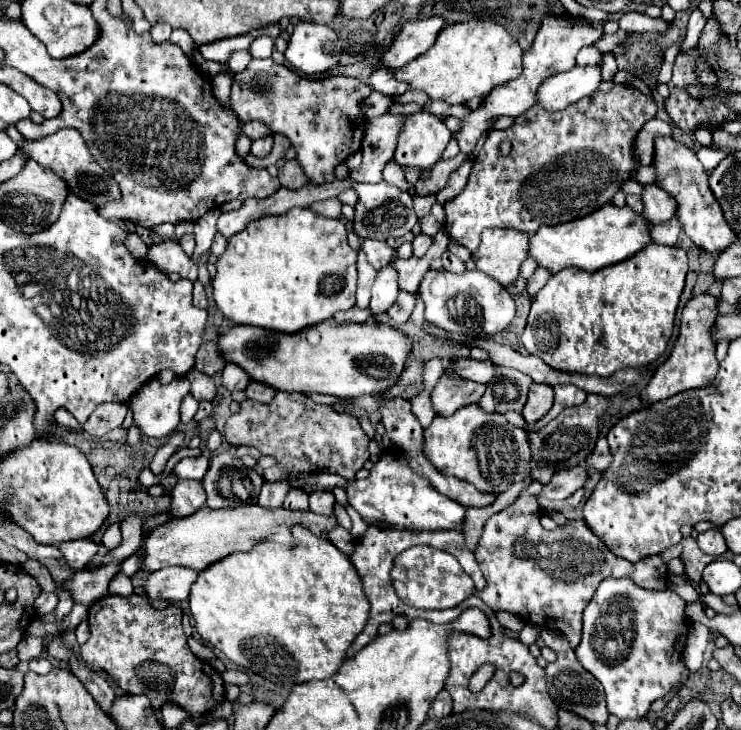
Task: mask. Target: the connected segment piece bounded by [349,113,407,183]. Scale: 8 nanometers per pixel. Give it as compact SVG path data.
M385 113L381 117L369 119L365 137L363 137L363 163L359 169L349 171L351 181L357 183L379 183L381 169L389 159L393 159L399 133L403 129L403 121L407 115L403 113Z

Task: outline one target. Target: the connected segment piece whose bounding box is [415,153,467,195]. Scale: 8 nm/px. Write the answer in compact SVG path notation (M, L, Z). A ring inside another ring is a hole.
M459 153L459 155L451 157L451 159L437 161L433 167L429 167L427 177L425 179L419 179L415 183L417 195L435 195L435 193L439 193L447 185L447 179L449 179L451 171L455 171L465 159L467 159L467 155Z

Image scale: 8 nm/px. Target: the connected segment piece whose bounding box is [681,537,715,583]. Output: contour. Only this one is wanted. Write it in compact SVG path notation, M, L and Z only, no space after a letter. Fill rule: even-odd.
M683 537L681 545L683 545L681 561L683 561L683 565L685 565L685 577L687 577L691 583L699 583L699 581L701 581L701 573L703 573L707 561L713 561L715 557L705 555L705 553L697 547L697 541L695 541L693 537Z

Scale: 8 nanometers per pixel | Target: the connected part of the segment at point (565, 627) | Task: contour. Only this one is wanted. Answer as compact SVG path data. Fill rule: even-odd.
M523 491L507 509L495 513L487 519L483 535L479 539L479 545L475 549L475 559L481 567L481 573L487 581L485 589L479 593L479 597L495 611L509 611L517 617L523 617L525 623L533 627L547 627L547 629L559 629L569 641L569 645L575 649L579 645L581 637L581 619L583 609L591 601L595 589L597 589L597 575L605 577L631 577L637 585L643 585L645 589L667 589L667 563L661 561L657 555L645 557L637 563L629 563L621 557L615 557L591 529L587 529L585 521L567 521L563 527L557 527L555 531L547 531L539 523L539 505L537 497Z

